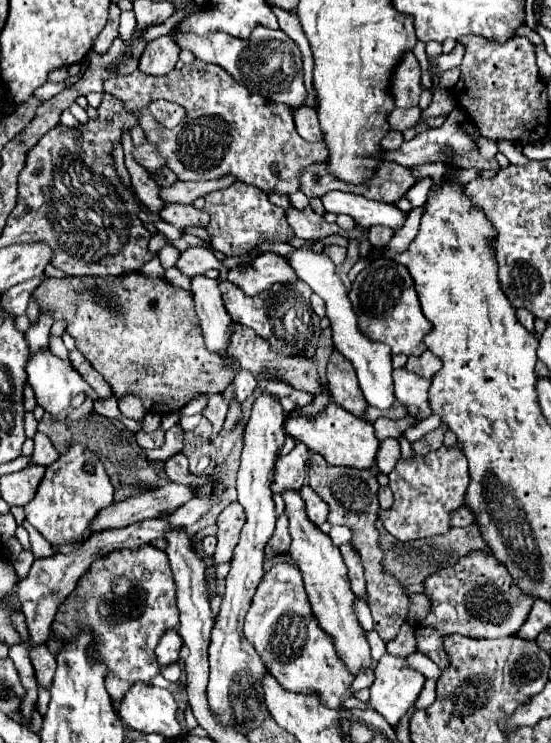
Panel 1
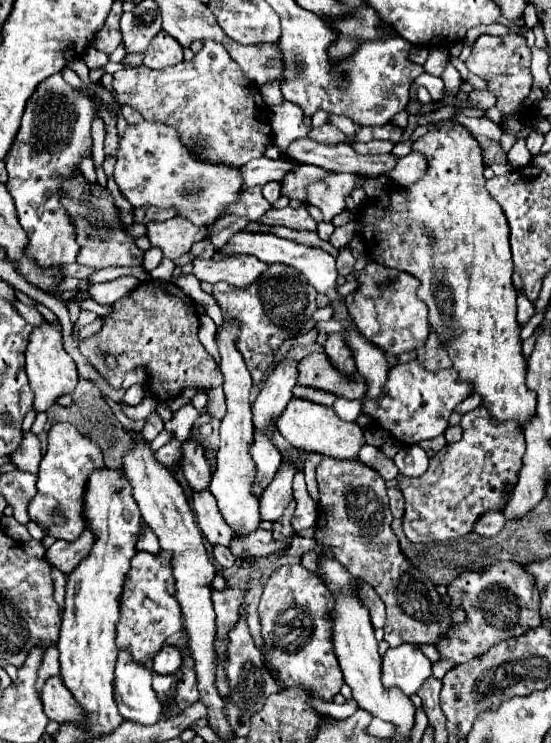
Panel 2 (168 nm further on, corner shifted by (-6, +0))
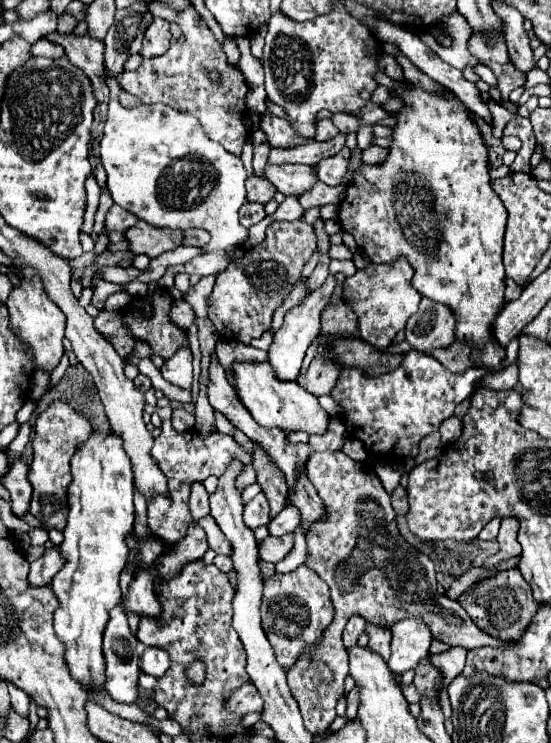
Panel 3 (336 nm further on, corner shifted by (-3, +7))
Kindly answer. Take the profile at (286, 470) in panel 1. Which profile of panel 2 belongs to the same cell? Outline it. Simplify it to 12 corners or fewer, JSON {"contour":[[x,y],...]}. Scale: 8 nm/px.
{"contour":[[283,464],[259,494],[261,520],[277,520],[291,496],[293,466]]}

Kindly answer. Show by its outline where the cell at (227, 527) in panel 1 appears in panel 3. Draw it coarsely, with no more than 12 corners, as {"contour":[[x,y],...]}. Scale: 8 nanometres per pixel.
{"contour":[[268,535],[260,545],[260,557],[268,563],[282,561],[294,545],[292,535]]}

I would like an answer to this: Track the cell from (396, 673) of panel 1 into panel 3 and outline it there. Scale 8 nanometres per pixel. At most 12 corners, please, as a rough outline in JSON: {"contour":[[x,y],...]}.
{"contour":[[420,619],[392,625],[388,669],[402,675],[430,655]]}

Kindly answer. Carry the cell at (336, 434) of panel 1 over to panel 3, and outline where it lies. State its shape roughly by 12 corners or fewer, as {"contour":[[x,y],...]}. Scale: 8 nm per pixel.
{"contour":[[234,363],[236,393],[262,427],[324,435],[330,415],[268,363]]}

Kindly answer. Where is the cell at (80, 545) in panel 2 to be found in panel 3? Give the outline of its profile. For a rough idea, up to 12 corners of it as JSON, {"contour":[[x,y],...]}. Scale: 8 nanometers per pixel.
{"contour":[[58,547],[30,565],[30,583],[50,585],[64,567]]}

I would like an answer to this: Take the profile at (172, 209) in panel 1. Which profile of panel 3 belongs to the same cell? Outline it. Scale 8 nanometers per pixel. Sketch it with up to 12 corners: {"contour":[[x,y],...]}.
{"contour":[[146,221],[126,229],[130,251],[158,257],[182,245],[184,231]]}

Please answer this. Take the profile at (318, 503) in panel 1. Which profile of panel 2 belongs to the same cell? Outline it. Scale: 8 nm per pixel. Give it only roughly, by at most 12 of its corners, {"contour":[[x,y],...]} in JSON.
{"contour":[[303,472],[293,478],[297,502],[291,518],[295,534],[317,524],[317,506],[311,500]]}

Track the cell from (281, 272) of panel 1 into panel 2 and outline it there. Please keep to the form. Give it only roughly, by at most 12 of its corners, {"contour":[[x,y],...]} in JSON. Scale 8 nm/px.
{"contour":[[255,256],[193,260],[193,276],[243,288],[267,270]]}

